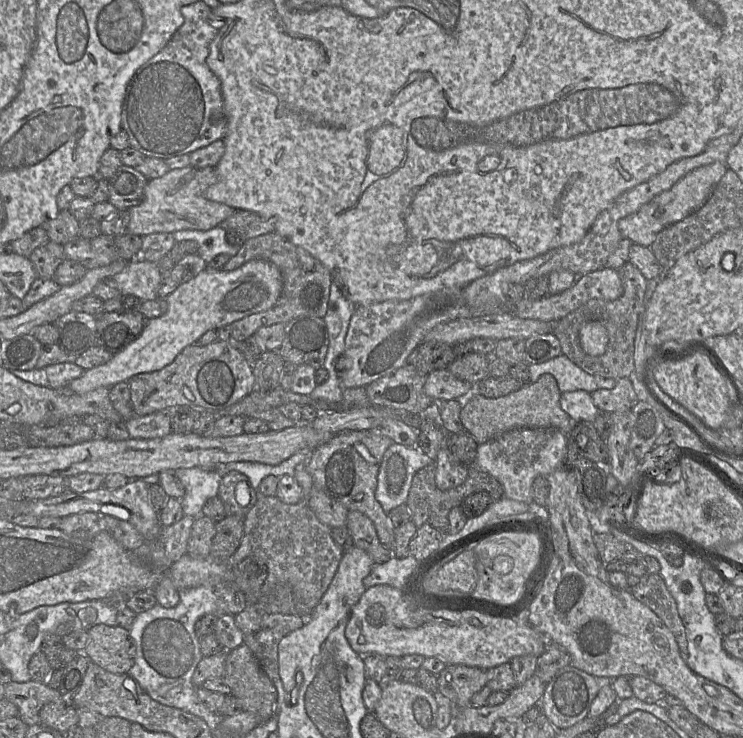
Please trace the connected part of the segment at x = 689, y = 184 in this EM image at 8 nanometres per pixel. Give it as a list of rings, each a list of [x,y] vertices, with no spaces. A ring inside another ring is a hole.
[[[715,162],[689,172],[669,190],[653,198],[637,212],[622,218],[618,222],[618,228],[622,237],[642,247],[650,248],[659,232],[701,208],[727,169],[726,163]]]

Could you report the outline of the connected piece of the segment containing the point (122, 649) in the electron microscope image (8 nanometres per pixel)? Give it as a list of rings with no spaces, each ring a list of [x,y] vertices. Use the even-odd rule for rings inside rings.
[[[96,624],[87,631],[83,652],[90,661],[111,673],[128,673],[136,653],[135,641],[129,629],[119,624]]]

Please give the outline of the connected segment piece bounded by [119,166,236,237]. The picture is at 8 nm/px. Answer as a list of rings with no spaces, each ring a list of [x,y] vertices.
[[[192,166],[169,170],[163,176],[149,180],[145,187],[144,196],[143,196],[142,201],[138,205],[131,207],[129,210],[119,210],[119,211],[129,211],[130,220],[129,220],[129,225],[128,225],[128,233],[143,237],[143,236],[153,234],[153,233],[175,233],[180,230],[209,230],[209,229],[212,229],[212,228],[218,226],[224,220],[226,220],[228,217],[230,217],[236,210],[226,204],[211,201],[204,196],[204,193],[208,189],[208,187],[210,187],[216,181],[217,181],[217,175],[216,175],[215,167],[207,167],[207,168],[203,168],[203,169],[198,169],[198,168],[194,168]]]

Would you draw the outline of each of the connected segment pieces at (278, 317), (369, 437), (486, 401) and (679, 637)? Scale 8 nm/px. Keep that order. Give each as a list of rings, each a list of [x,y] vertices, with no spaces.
[[[274,231],[244,241],[237,254],[224,265],[223,270],[233,271],[251,260],[264,260],[274,264],[281,273],[282,290],[278,300],[271,308],[231,324],[233,343],[248,339],[262,327],[280,323],[287,324],[302,316],[325,317],[328,310],[332,277],[329,270],[309,252]]]
[[[343,431],[336,434],[330,441],[313,450],[306,464],[306,469],[312,477],[313,485],[322,490],[332,500],[342,504],[348,511],[358,511],[366,515],[374,524],[381,544],[394,553],[394,530],[388,514],[375,498],[378,470],[386,450],[393,441],[378,431]]]
[[[543,374],[534,383],[527,383],[506,396],[486,398],[473,392],[462,402],[460,419],[464,429],[478,445],[513,428],[555,428],[567,430],[572,425],[570,416],[561,409],[561,392],[551,374]]]
[[[647,574],[640,578],[640,583],[630,589],[630,593],[641,603],[649,607],[673,633],[680,654],[686,662],[688,641],[686,629],[678,614],[676,602],[668,591],[659,574]]]

